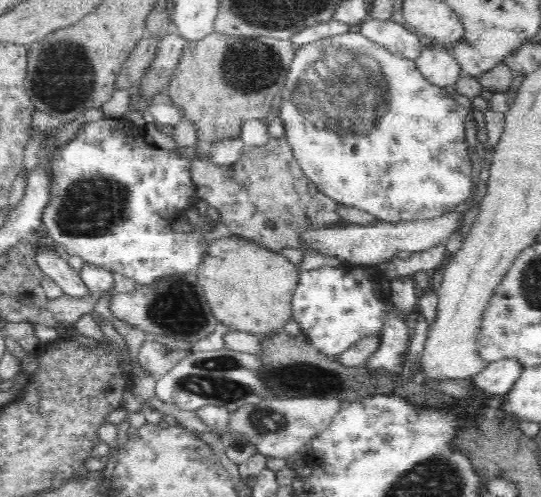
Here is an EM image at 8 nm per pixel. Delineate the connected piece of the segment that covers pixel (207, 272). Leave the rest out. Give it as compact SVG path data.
M228 236L216 241L209 241L202 263L197 267L199 286L206 301L218 321L230 328L230 331L252 333L261 338L281 333L286 322L292 317L292 295L298 287L300 268L278 251L256 244L242 236Z

